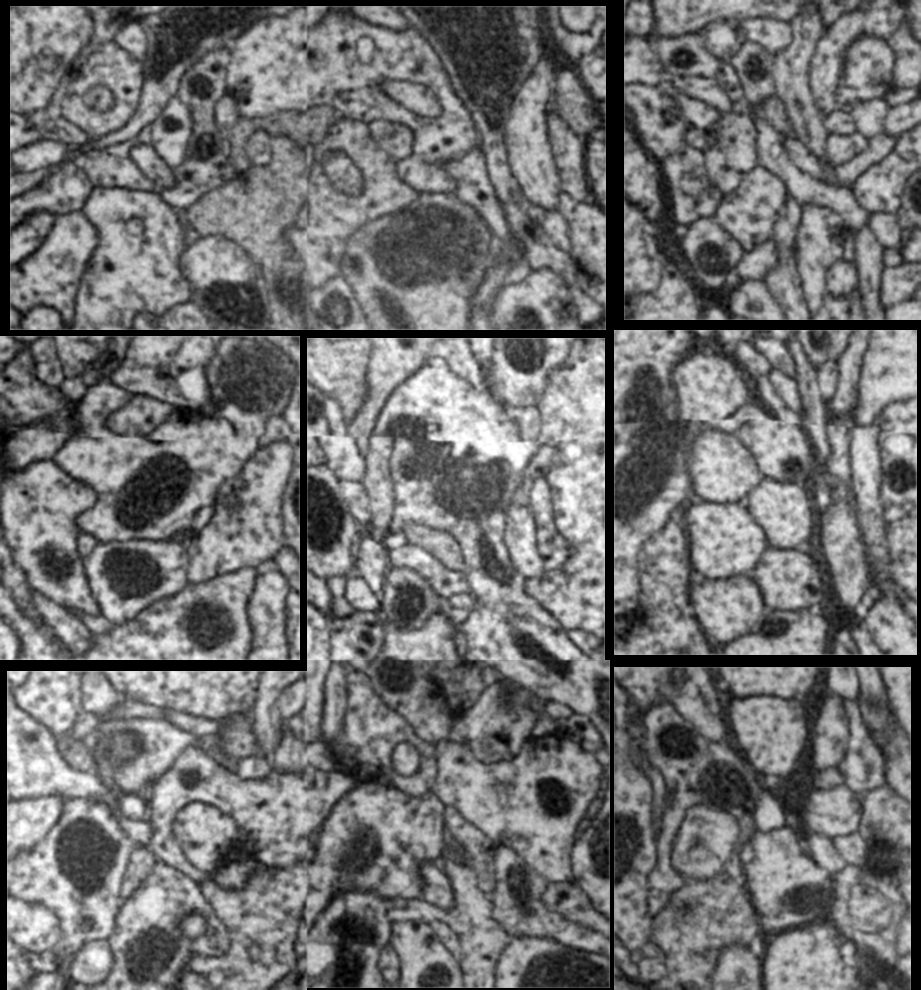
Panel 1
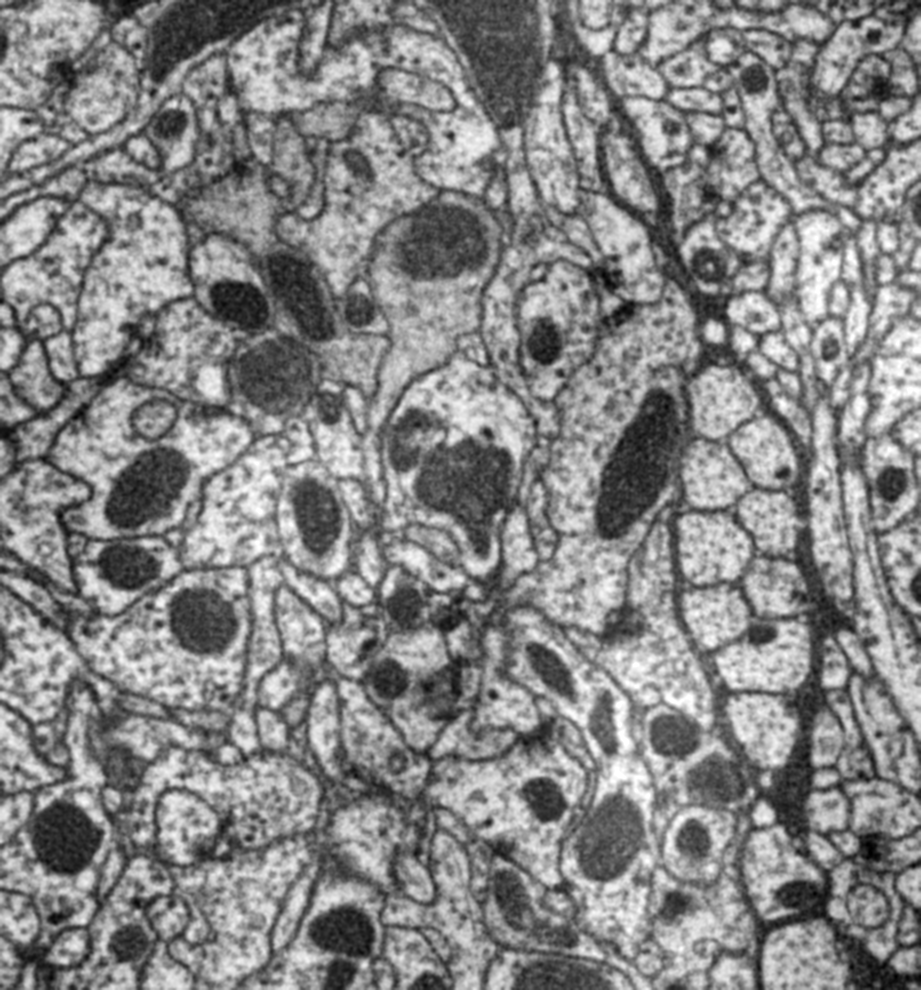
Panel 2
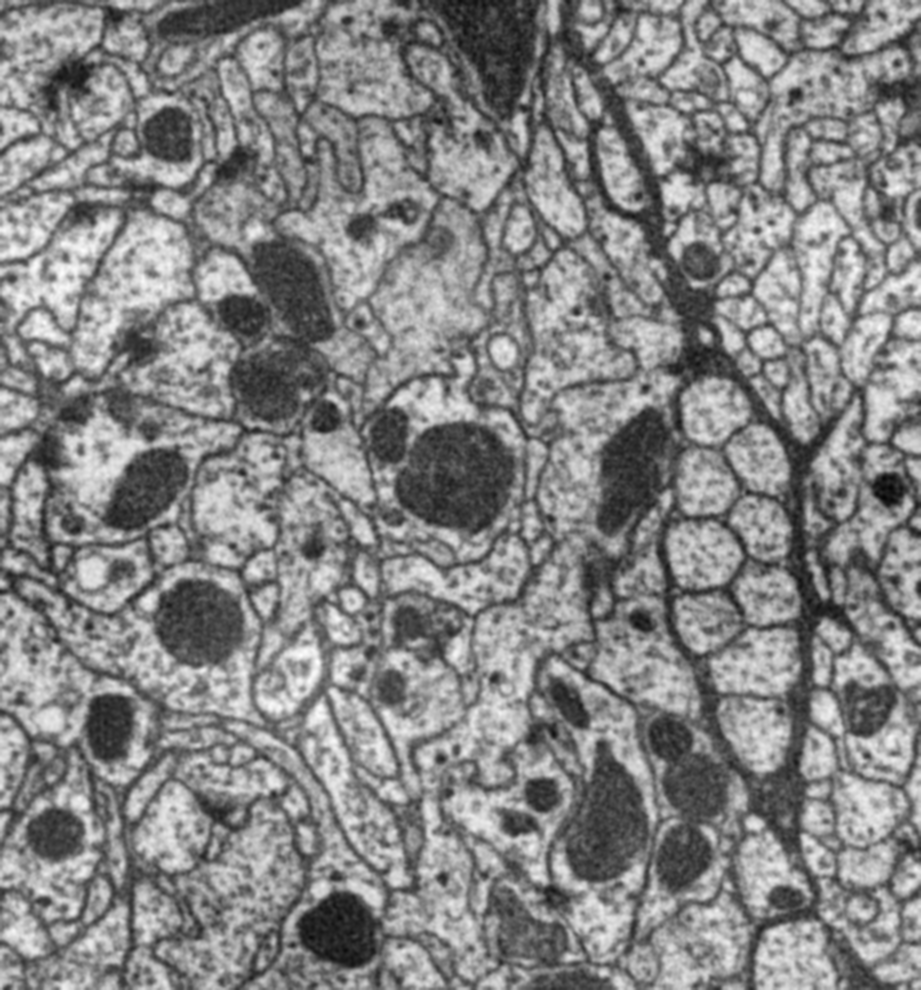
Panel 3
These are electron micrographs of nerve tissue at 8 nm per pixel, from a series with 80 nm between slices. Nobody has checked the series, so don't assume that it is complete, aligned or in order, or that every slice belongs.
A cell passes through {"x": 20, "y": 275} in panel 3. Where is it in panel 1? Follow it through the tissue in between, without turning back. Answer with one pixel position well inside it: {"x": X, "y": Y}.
{"x": 52, "y": 275}

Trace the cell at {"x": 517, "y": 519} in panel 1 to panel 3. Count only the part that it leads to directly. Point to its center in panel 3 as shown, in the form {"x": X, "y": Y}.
{"x": 499, "y": 579}

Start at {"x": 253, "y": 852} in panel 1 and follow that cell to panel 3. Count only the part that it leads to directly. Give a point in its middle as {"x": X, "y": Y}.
{"x": 229, "y": 792}

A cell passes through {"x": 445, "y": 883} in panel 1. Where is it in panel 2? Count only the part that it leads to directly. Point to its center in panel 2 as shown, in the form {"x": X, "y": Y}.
{"x": 417, "y": 881}

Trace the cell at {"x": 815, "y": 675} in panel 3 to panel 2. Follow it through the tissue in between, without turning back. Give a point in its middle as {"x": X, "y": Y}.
{"x": 835, "y": 670}

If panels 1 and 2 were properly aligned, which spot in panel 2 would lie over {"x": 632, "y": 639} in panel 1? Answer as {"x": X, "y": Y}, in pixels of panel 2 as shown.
{"x": 624, "y": 644}

